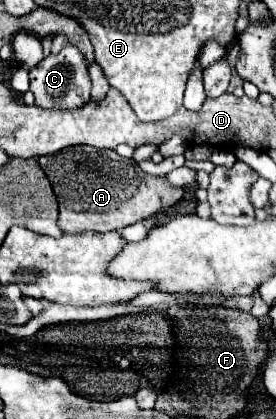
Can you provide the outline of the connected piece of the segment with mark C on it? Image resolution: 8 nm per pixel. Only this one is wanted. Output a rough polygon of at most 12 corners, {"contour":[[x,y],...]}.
{"contour":[[67,43],[29,71],[35,105],[89,103],[85,57]]}

